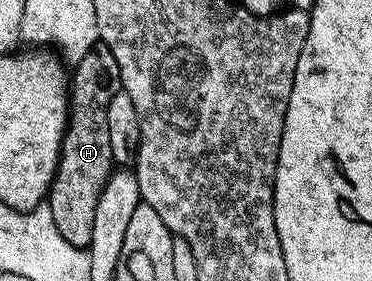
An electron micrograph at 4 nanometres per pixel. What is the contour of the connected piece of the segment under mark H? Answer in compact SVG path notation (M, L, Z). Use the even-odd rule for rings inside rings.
M93 45L83 59L71 69L69 94L69 121L65 125L65 137L61 140L61 157L57 160L57 174L49 188L47 204L59 227L59 235L76 249L85 249L91 243L90 229L69 229L69 225L89 225L85 221L85 205L93 205L93 197L101 194L97 185L105 185L115 162L111 155L111 135L107 131L107 107L115 95L122 92L121 68L115 63L115 55L106 45ZM73 185L81 185L81 193L69 193Z

